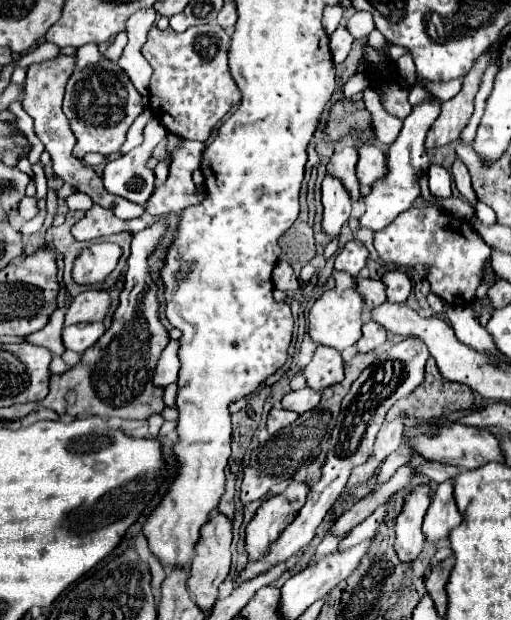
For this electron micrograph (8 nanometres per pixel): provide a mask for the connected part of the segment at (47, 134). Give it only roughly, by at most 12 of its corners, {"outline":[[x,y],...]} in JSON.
{"outline":[[75,57],[27,69],[21,105],[51,155],[53,171],[119,219],[141,205],[107,193],[71,155],[75,135],[61,111]]}

